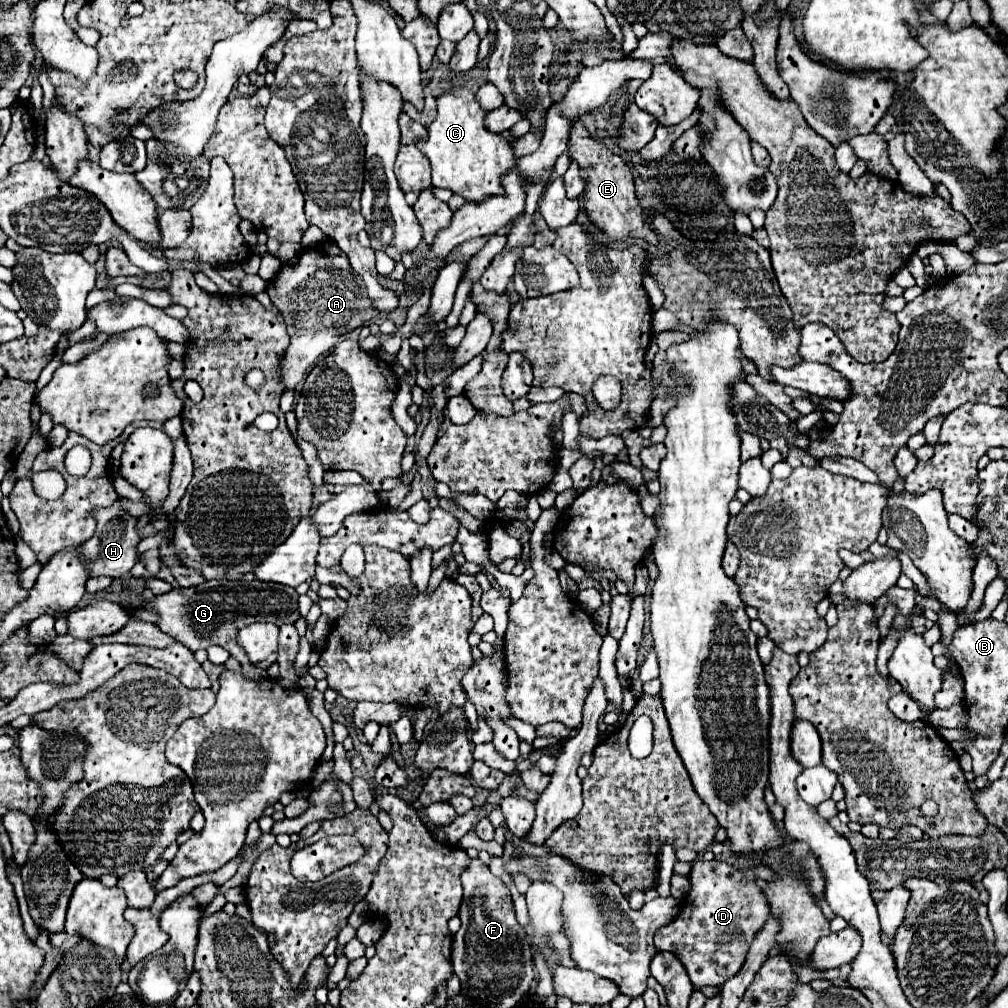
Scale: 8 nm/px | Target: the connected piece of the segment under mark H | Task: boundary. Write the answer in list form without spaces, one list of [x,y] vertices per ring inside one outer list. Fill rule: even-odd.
[[[119,500],[111,508],[103,508],[95,512],[97,518],[97,530],[91,540],[87,540],[79,552],[87,556],[87,564],[91,564],[91,576],[89,578],[99,578],[107,576],[111,580],[123,578],[137,562],[137,552],[135,546],[139,544],[139,532],[137,532],[137,518],[129,516],[121,506]]]

